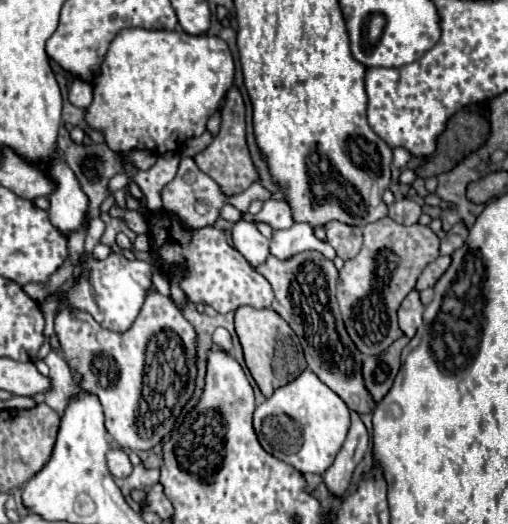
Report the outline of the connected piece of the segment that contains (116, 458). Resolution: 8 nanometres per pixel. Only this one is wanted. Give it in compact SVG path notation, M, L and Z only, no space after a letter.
M109 450L107 452L107 468L115 478L125 478L133 470L129 456L123 450Z

